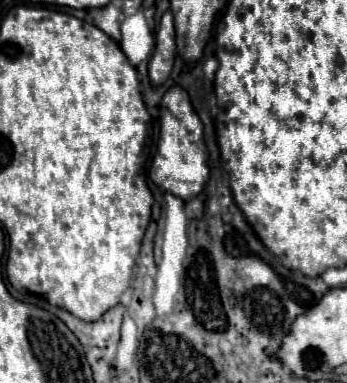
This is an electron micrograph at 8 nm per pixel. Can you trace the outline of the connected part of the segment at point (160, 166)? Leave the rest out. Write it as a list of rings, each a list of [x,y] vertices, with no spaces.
[[[172,87],[166,91],[160,103],[160,139],[158,139],[158,155],[152,159],[150,179],[162,187],[164,191],[188,201],[196,197],[206,181],[208,181],[208,165],[206,165],[206,145],[202,137],[202,121],[192,109],[188,95],[182,87]]]

